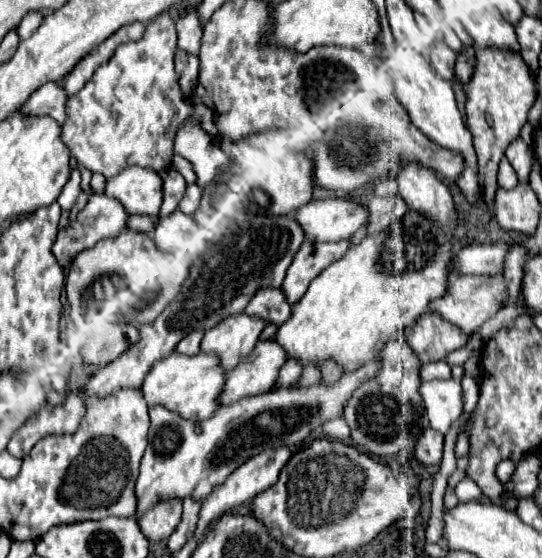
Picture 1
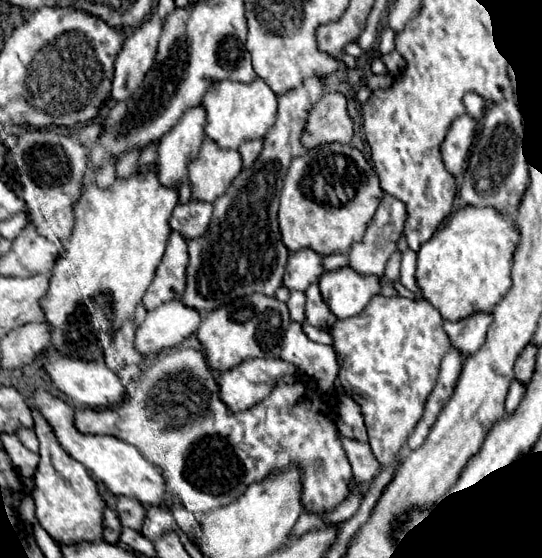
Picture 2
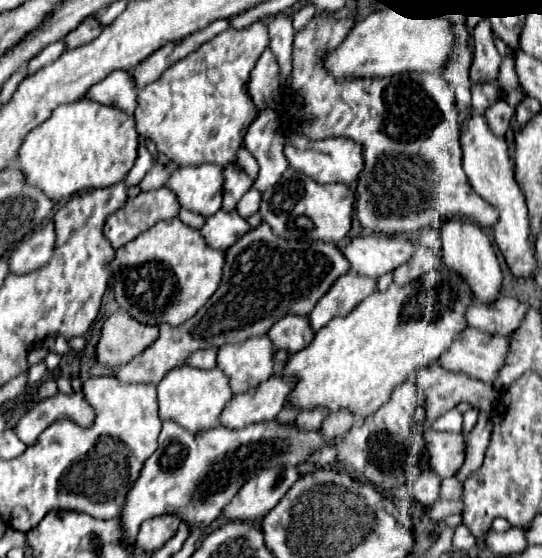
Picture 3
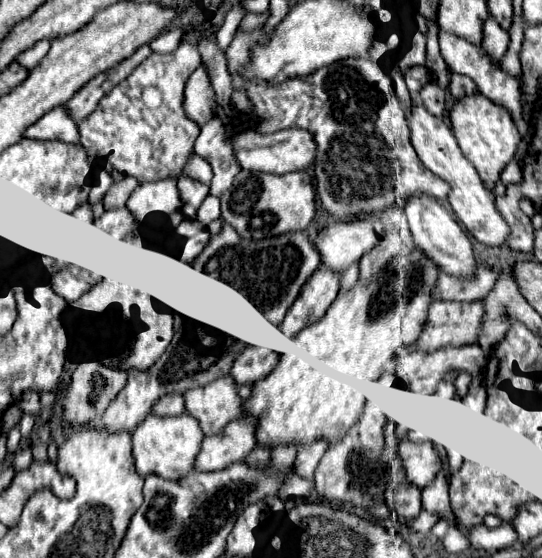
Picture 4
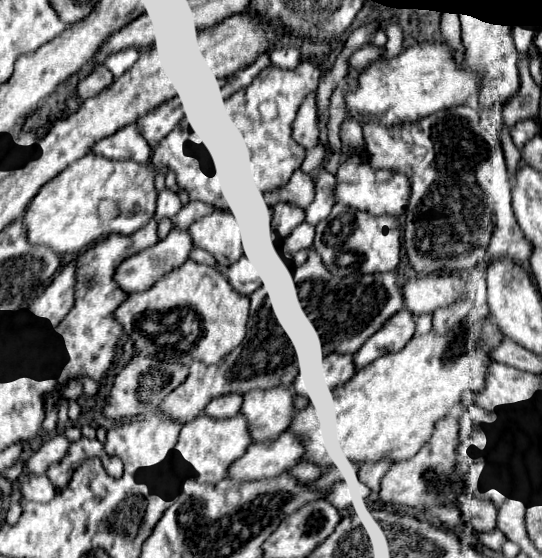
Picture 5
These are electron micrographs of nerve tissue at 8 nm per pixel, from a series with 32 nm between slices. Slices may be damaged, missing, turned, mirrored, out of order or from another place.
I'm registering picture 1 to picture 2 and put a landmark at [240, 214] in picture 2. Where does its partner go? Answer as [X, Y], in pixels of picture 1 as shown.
[221, 292]

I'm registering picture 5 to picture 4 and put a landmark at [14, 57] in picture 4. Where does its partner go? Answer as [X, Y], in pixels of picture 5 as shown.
[107, 61]

